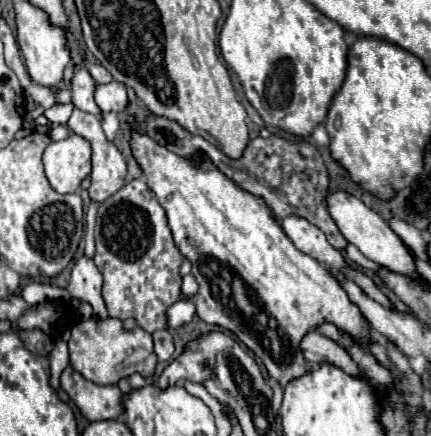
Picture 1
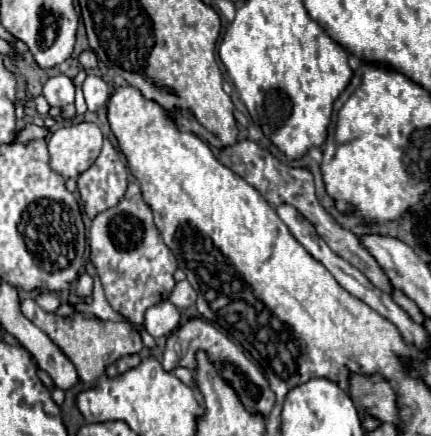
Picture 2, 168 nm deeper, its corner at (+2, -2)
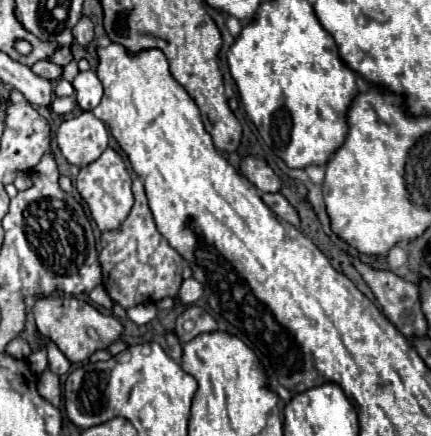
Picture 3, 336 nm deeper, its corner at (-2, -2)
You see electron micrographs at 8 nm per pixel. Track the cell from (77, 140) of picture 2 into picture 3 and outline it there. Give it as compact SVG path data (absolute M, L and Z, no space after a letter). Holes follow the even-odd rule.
M80 112L60 124L56 142L68 164L82 168L104 154L108 148L108 130L92 112Z

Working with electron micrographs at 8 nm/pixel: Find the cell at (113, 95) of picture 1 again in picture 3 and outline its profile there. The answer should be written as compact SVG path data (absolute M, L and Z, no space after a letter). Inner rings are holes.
M88 70L88 72L80 72L72 86L76 88L76 100L80 102L82 110L92 110L100 104L102 100L102 82L98 80L98 76Z

